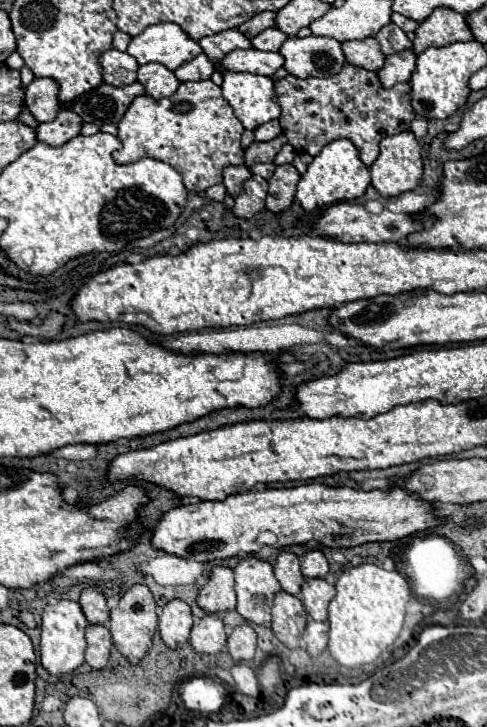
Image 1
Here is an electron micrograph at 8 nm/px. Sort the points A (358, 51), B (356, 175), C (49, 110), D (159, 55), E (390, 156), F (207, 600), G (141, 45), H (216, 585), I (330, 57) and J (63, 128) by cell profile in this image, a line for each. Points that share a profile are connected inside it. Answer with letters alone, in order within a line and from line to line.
A
B
C
D G
E
F H
I
J

